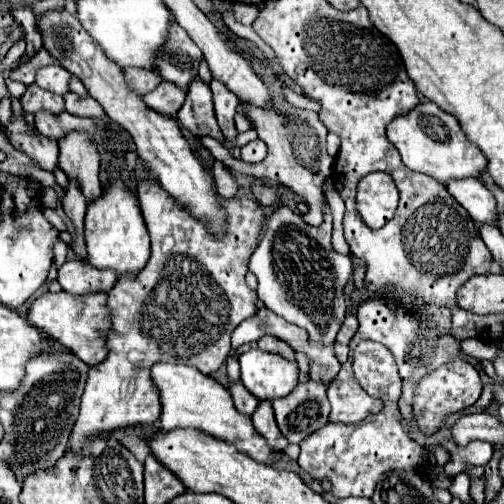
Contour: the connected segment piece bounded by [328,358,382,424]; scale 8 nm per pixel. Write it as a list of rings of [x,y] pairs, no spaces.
[[[350,358],[342,364],[338,376],[328,386],[328,400],[332,404],[330,422],[354,424],[382,410],[382,402],[378,398],[368,396],[356,382]]]

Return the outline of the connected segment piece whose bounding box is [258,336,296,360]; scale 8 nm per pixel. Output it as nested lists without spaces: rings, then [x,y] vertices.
[[[262,336],[258,340],[258,348],[272,352],[272,354],[278,354],[278,356],[284,356],[286,360],[294,360],[294,356],[296,356],[296,352],[284,340],[280,340],[276,336]]]

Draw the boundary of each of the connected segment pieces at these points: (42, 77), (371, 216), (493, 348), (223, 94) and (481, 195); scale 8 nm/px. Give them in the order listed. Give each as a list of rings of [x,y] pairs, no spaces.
[[[54,64],[54,66],[44,66],[38,70],[36,74],[36,82],[40,88],[44,90],[50,90],[58,96],[66,96],[70,92],[70,72],[66,68],[62,68],[60,64]]]
[[[372,172],[358,184],[358,212],[372,228],[384,226],[394,216],[398,206],[398,192],[386,172]]]
[[[462,340],[462,352],[468,354],[468,356],[474,356],[478,360],[486,358],[486,360],[492,362],[496,358],[498,346],[496,344],[486,344],[482,340]]]
[[[212,80],[210,88],[212,88],[212,94],[214,94],[214,110],[216,110],[218,126],[220,126],[222,134],[224,134],[224,138],[234,142],[234,138],[238,134],[236,126],[234,126],[234,114],[238,110],[238,100],[218,80]]]
[[[474,178],[452,180],[446,184],[448,192],[464,206],[464,210],[476,220],[476,224],[496,224],[498,208],[492,192]]]

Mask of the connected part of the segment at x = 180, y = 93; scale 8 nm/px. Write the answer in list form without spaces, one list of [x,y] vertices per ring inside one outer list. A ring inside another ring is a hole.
[[[160,82],[156,90],[142,96],[148,108],[164,116],[174,116],[180,110],[184,98],[186,98],[186,92],[172,82]]]

